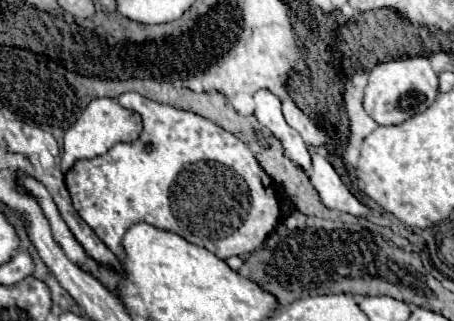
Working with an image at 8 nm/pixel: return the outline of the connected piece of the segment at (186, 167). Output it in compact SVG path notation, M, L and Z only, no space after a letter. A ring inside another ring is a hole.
M131 92L131 94L121 94L121 96L117 98L117 102L119 102L123 108L135 110L135 112L139 112L139 114L143 116L143 130L141 130L139 138L133 140L133 142L117 142L105 156L97 156L97 158L93 158L93 160L79 160L79 162L65 174L65 182L67 182L69 194L71 194L71 198L73 198L75 210L77 210L79 216L93 228L93 232L107 244L107 248L109 248L117 258L121 258L121 260L125 258L123 236L125 236L125 232L127 232L131 226L135 226L135 224L139 224L139 222L147 222L147 224L151 224L151 226L155 226L155 228L159 228L159 230L167 230L167 232L179 234L179 236L183 236L185 240L189 240L191 244L197 244L197 246L207 248L209 252L213 252L213 254L219 256L221 260L227 260L229 256L249 254L249 252L253 252L255 248L259 248L259 246L265 242L265 238L267 238L267 236L273 232L273 228L277 226L277 220L279 220L279 202L277 202L277 194L275 194L275 182L273 182L271 176L259 166L259 162L255 160L253 152L247 148L245 142L241 142L235 134L223 130L221 126L213 124L213 122L207 120L207 118L201 118L201 116L197 116L197 114L193 114L193 112L185 112L185 110L179 110L179 108L173 108L173 106L165 106L165 104L153 102L153 100L149 100L149 98L141 96L141 94L135 94L135 92ZM147 142L153 144L153 150L151 150L151 152L145 152L145 150L143 150L143 146L145 146ZM177 192L179 192L179 218L177 218L177 214L175 214L175 210L173 210L173 208L175 208L173 196L177 196Z

